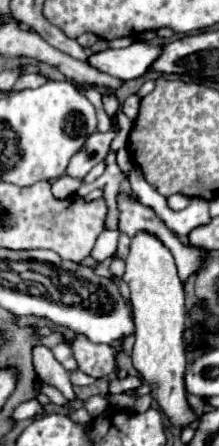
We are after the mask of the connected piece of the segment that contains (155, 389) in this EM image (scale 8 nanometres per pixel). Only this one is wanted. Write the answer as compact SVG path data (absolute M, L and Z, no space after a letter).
M148 232L132 236L130 252L126 256L126 272L122 276L130 286L130 300L134 306L136 342L132 350L134 368L140 372L144 382L150 386L150 396L158 402L162 414L168 416L170 424L186 428L196 420L196 412L190 408L184 390L184 370L186 370L186 308L184 308L184 288L176 274L176 264L172 252Z

